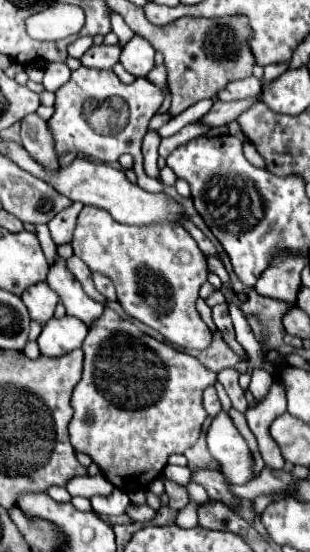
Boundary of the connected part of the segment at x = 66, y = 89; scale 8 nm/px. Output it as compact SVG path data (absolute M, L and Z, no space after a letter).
M80 67L72 71L70 81L56 91L54 115L48 121L56 155L62 157L64 153L76 153L100 163L114 163L122 153L130 153L134 157L138 185L142 185L142 189L150 189L150 193L162 191L158 179L146 177L140 151L148 123L158 113L162 101L162 91L146 79L136 79L134 83L126 85L112 69L102 71Z

